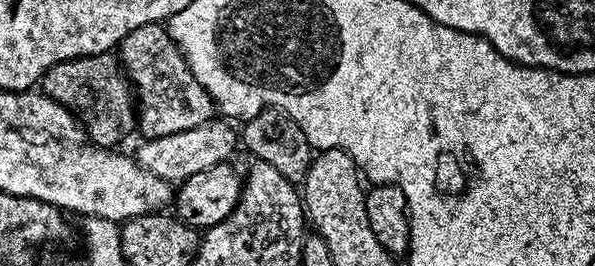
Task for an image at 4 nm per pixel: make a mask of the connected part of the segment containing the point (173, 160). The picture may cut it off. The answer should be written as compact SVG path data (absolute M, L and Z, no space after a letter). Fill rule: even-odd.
M213 118L206 125L198 125L198 129L186 129L182 133L170 133L170 137L144 139L141 147L134 151L134 158L144 171L152 171L160 179L183 181L194 173L202 173L202 169L210 169L219 163L227 163L233 157L232 150L238 147L238 131L231 127L231 122L223 118Z

